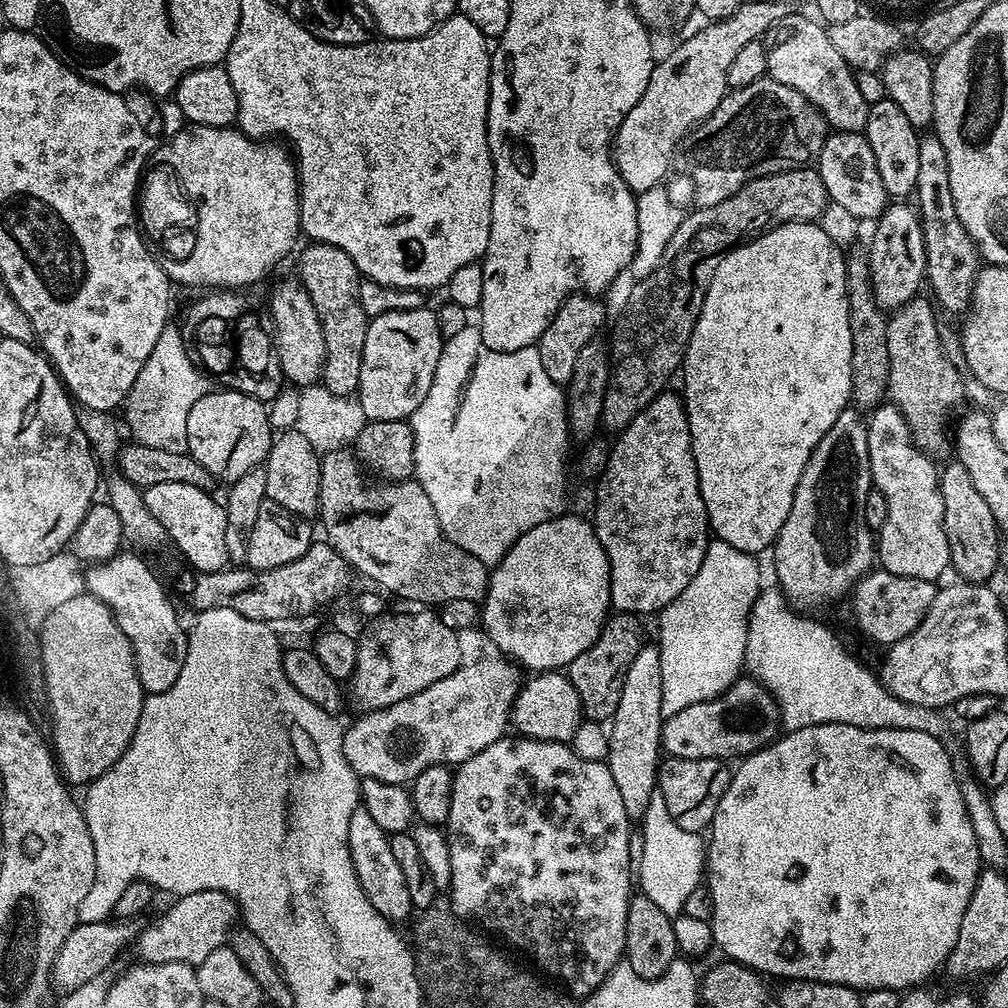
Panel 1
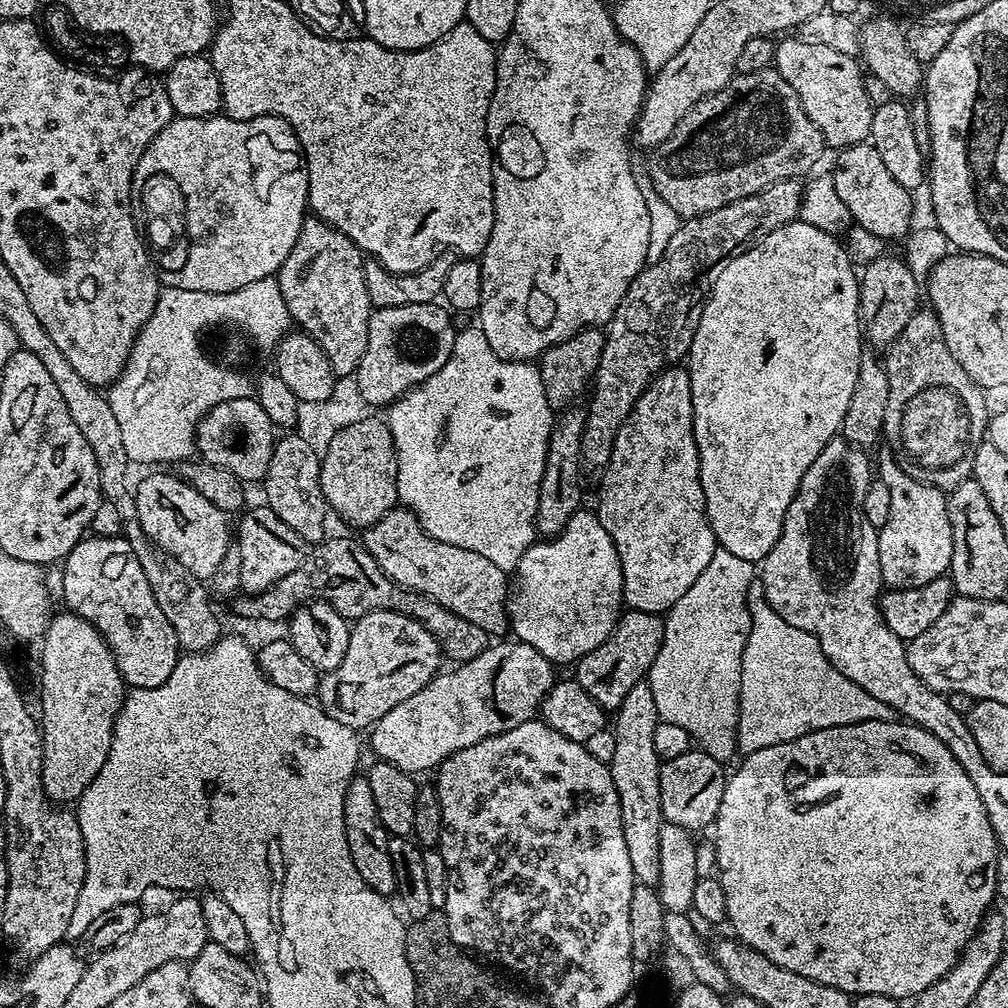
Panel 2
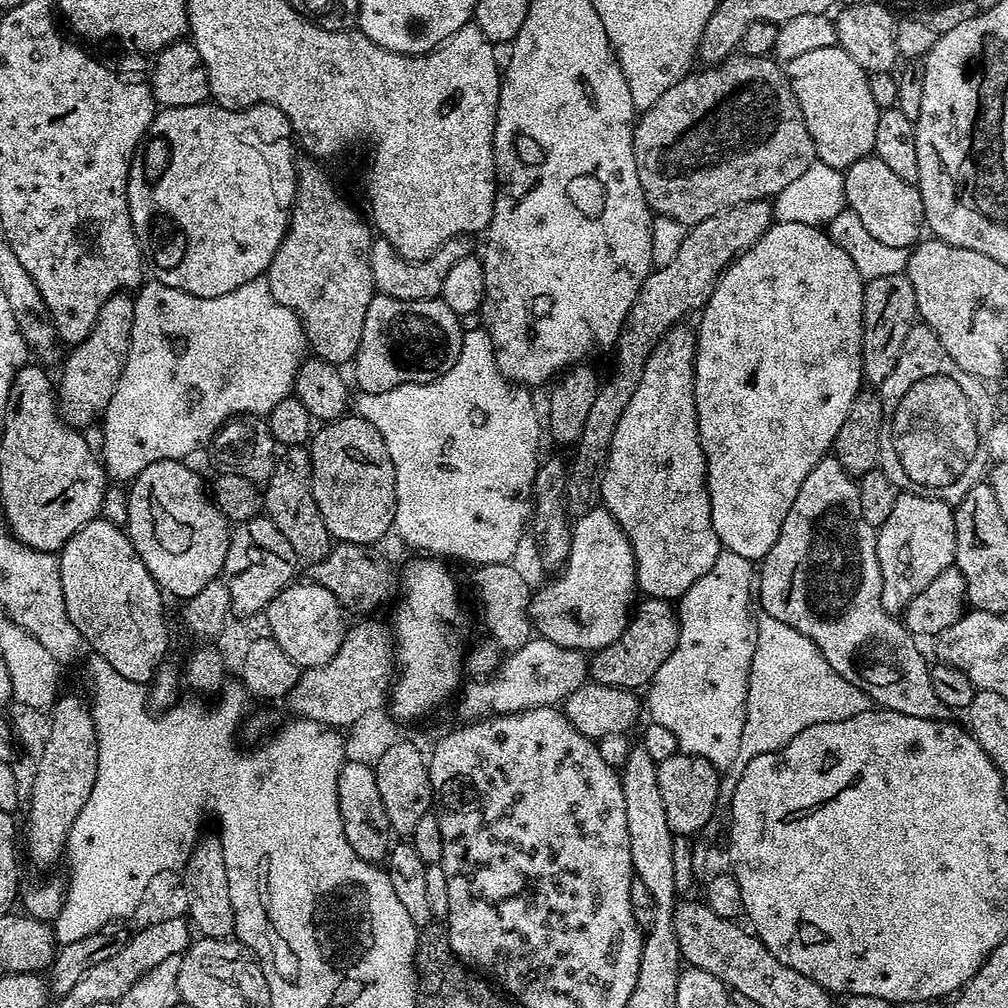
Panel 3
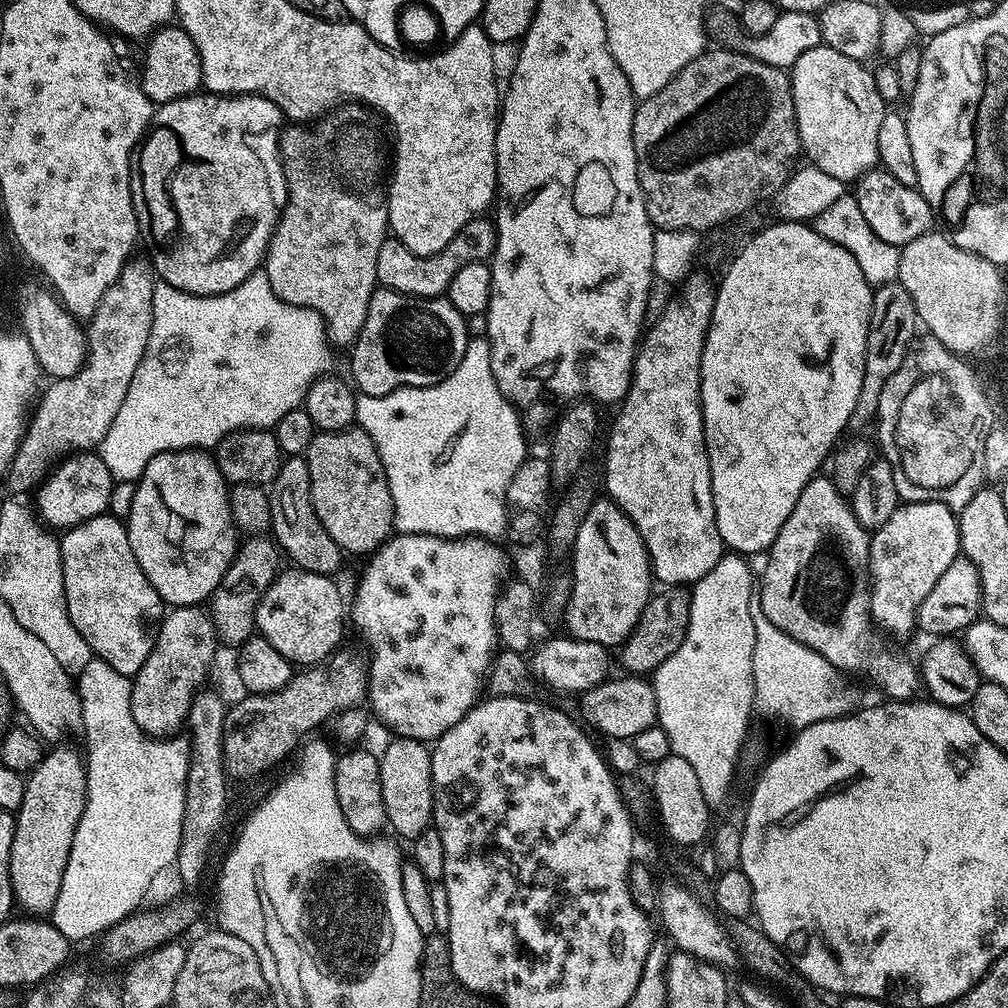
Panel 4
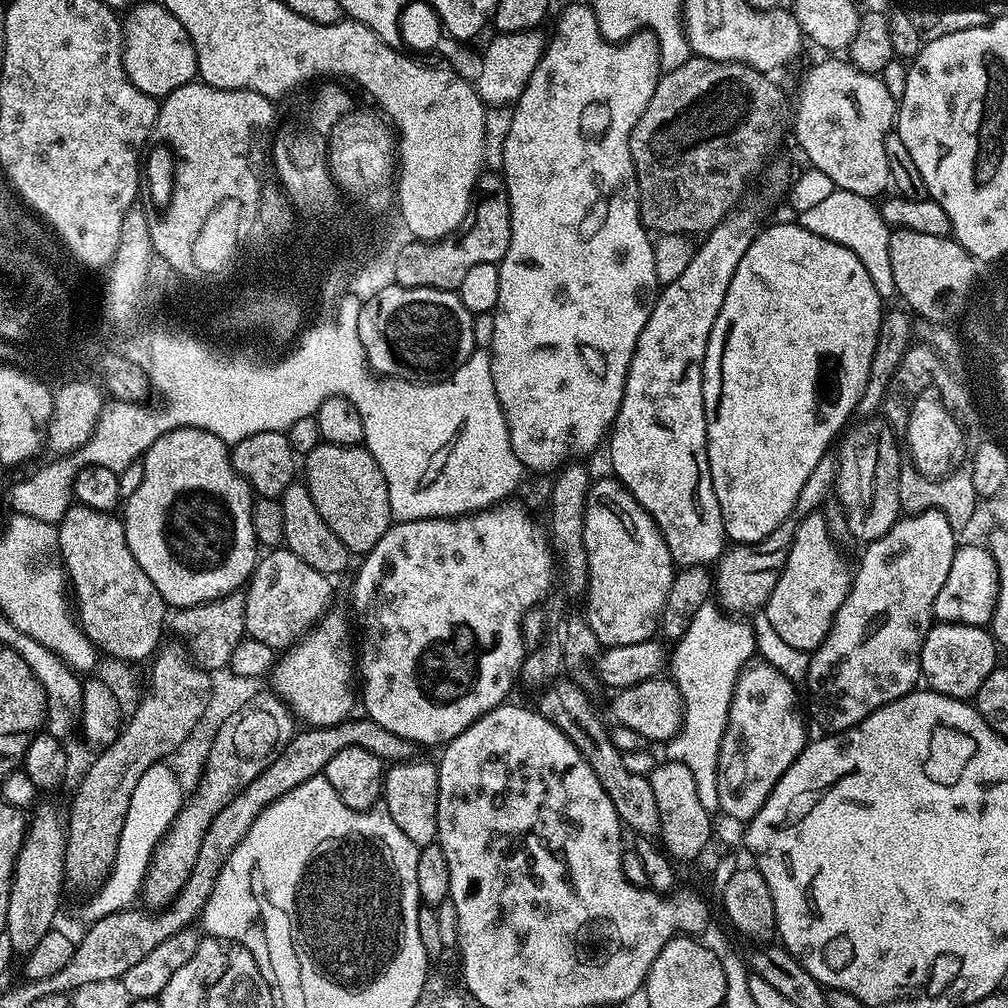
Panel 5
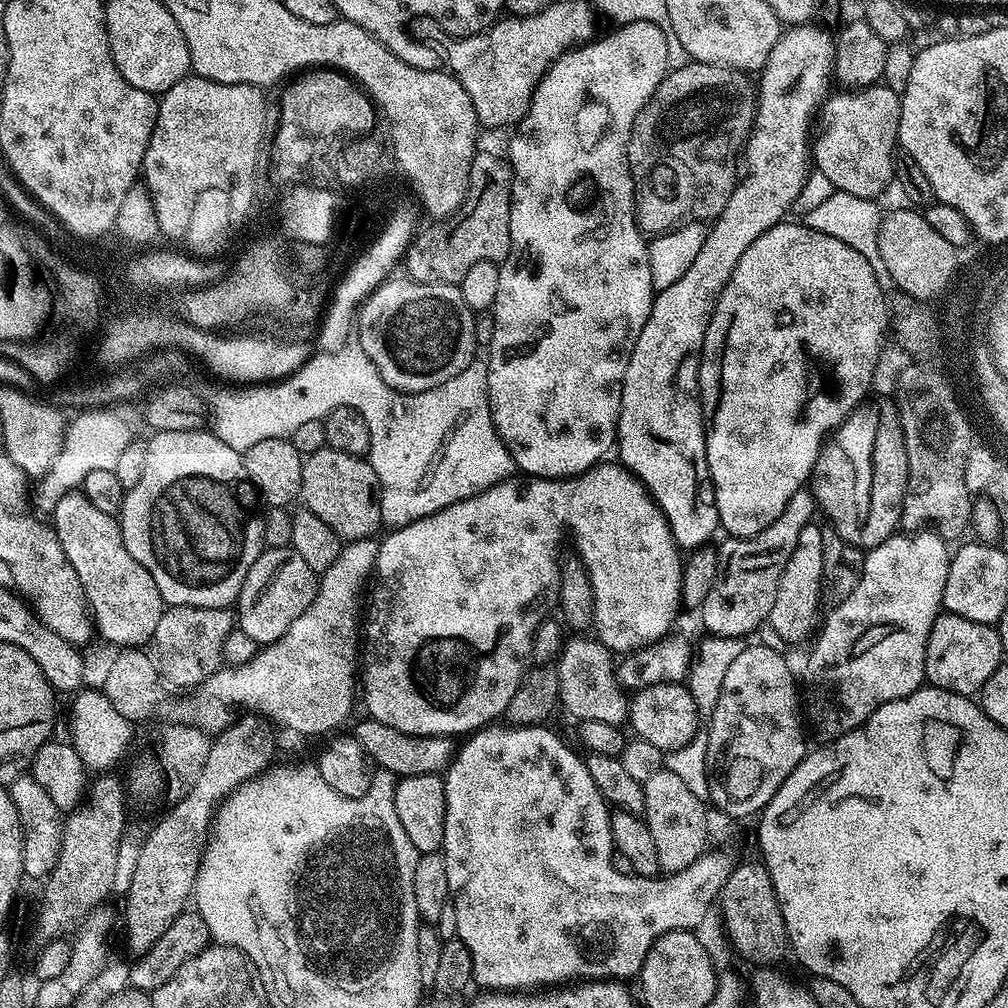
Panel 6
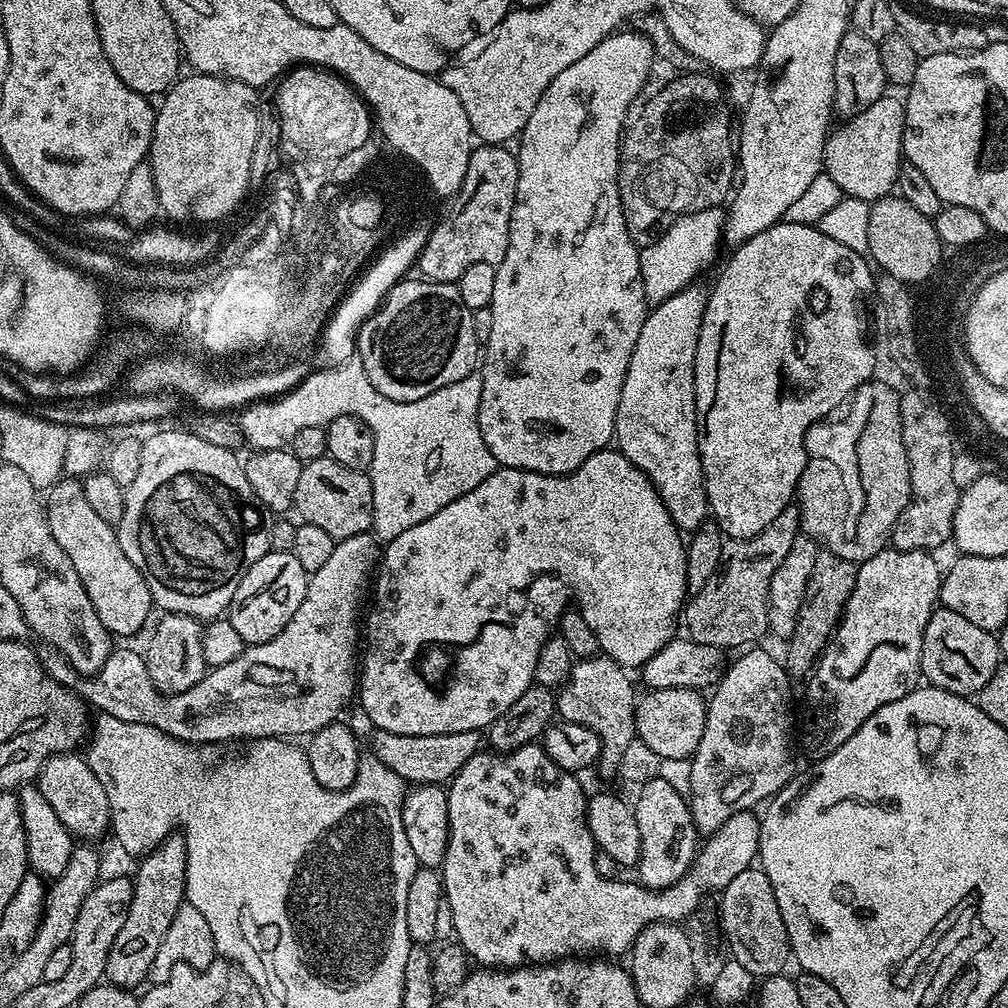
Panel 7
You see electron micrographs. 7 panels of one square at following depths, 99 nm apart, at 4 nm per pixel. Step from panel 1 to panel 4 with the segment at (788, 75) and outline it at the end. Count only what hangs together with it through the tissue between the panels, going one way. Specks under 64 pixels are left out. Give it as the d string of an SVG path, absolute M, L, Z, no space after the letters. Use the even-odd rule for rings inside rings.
M821 42L814 50L806 50L806 54L802 54L802 58L798 58L790 69L796 125L803 155L812 159L809 160L811 167L826 170L826 174L845 182L859 180L878 164L878 130L882 127L886 102L882 94L878 94L878 86L874 86L873 73L867 72L864 67L861 61L846 58L846 54L838 54L838 50Z

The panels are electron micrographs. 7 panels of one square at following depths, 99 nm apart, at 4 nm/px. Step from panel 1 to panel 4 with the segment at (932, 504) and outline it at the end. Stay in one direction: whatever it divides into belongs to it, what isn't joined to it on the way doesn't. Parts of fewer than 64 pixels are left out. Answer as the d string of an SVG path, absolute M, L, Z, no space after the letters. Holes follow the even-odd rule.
M938 502L901 503L890 518L871 533L868 546L868 571L872 593L872 619L877 629L885 628L892 636L904 636L917 627L916 615L926 594L934 590L946 566L960 551L958 516Z

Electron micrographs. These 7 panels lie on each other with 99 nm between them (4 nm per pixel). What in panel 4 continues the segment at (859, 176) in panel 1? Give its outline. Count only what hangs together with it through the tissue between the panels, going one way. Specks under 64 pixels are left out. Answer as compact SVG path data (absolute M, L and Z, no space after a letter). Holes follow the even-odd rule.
M873 170L865 176L861 176L854 184L854 197L857 200L858 209L866 218L867 225L874 234L883 242L903 246L914 242L914 238L924 236L933 231L932 216L934 210L926 202L926 198L920 193L920 189L910 186L902 186L898 178L883 170Z

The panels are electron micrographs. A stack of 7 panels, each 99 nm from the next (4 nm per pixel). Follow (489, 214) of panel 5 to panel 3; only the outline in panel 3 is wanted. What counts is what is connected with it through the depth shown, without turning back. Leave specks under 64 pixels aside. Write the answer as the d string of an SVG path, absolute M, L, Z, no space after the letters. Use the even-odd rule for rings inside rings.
M455 236L447 240L433 256L428 256L424 260L408 260L402 254L398 254L398 250L394 250L394 246L388 240L373 239L370 250L370 274L374 278L376 292L381 296L406 302L437 299L446 273L455 264L462 262L462 258L473 255L474 248L470 241L468 236Z

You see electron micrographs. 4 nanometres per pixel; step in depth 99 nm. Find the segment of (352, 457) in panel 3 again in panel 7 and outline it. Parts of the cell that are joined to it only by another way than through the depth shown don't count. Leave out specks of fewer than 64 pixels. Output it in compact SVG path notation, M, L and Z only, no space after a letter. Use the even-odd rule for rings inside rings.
M328 455L309 460L298 474L294 508L300 511L303 523L322 526L336 540L362 534L372 526L372 477L367 471L350 470L350 466L334 462Z

